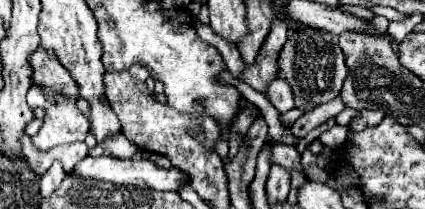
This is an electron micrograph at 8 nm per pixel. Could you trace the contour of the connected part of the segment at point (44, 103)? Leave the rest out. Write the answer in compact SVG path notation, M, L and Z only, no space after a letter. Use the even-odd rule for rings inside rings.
M32 85L28 89L26 101L32 109L42 107L46 111L42 129L32 137L32 143L38 149L46 151L62 143L74 143L86 139L88 119L76 107L76 99L62 95L46 97L40 85Z

